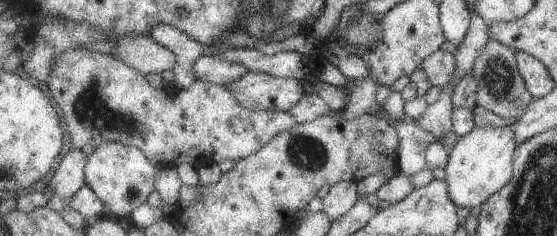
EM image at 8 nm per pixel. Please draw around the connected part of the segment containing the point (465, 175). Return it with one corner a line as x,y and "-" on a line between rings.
513,125
504,127
478,127
469,135
459,138
459,142
452,150
450,164
446,167
447,181
450,185
451,197
460,207
477,207
483,205
494,193
500,191
505,184
513,179
514,165
516,164
516,151
520,147
517,132

